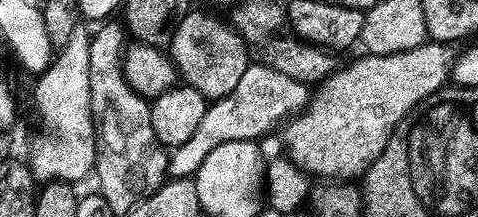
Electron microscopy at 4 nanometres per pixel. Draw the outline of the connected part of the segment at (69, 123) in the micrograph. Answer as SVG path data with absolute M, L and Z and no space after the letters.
M79 25L66 50L54 58L50 68L36 80L35 105L46 127L53 132L39 138L31 153L30 170L36 182L66 182L77 185L98 166L98 129L92 114L92 87L89 72L92 66L92 34Z

